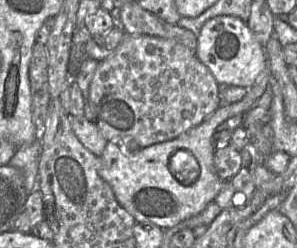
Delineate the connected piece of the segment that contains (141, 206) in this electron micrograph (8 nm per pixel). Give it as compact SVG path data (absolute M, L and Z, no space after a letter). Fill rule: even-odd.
M267 67L254 85L247 89L245 97L234 104L220 106L199 126L190 129L177 138L154 144L146 148L130 149L130 142L123 139L110 140L100 158L99 175L114 192L118 203L125 208L137 222L150 221L159 227L171 228L181 221L200 213L211 201L215 200L225 181L220 179L214 167L215 150L212 136L217 127L233 117L242 117L257 102L266 90L272 77ZM179 150L191 153L199 165L199 175L193 183L179 181L170 168L171 157Z

